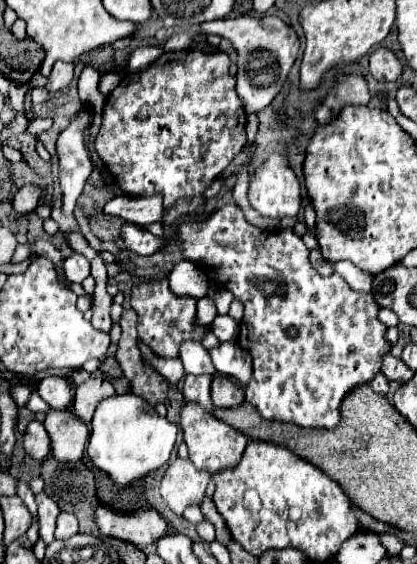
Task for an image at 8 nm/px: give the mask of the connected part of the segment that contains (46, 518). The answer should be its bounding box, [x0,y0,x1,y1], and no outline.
[35,493,61,545]

